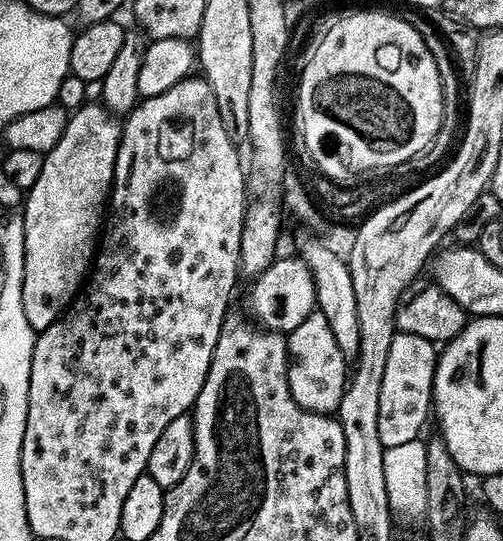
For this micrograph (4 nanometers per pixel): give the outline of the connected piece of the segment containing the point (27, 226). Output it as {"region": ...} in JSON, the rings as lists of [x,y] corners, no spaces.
{"region":[[[85,102],[69,114],[58,145],[44,155],[42,173],[26,192],[22,204],[22,311],[37,333],[45,331],[59,319],[68,310],[68,304],[77,298],[89,278],[98,251],[98,240],[112,193],[112,179],[116,176],[122,123],[107,107],[96,103]]]}

